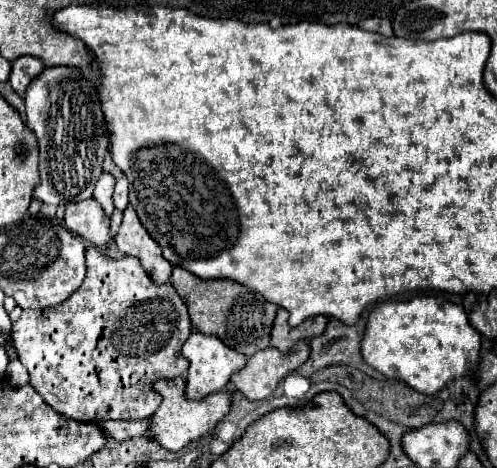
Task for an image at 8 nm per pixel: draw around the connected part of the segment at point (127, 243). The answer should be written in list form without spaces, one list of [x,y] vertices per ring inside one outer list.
[[[127,206],[123,212],[123,222],[119,234],[115,236],[115,244],[125,256],[139,258],[141,266],[153,278],[153,282],[165,284],[169,280],[173,266],[163,258],[161,246],[157,246],[157,242],[153,242],[153,238],[141,226],[131,206]]]

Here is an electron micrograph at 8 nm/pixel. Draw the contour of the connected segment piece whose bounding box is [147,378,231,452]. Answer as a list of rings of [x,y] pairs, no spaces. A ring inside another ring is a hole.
[[[171,378],[171,380],[157,380],[153,384],[153,390],[157,394],[163,396],[161,406],[157,408],[157,412],[149,418],[149,438],[157,440],[157,444],[161,444],[163,448],[171,450],[171,452],[179,452],[181,448],[185,448],[189,442],[205,436],[211,432],[211,428],[225,418],[225,414],[229,412],[229,404],[231,404],[231,396],[227,392],[217,392],[217,394],[209,394],[209,398],[201,398],[201,400],[189,400],[185,398],[185,380],[183,378]]]

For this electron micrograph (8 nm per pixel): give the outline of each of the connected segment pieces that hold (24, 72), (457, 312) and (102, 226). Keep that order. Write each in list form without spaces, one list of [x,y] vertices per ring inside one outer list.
[[[21,56],[13,62],[9,84],[21,98],[25,98],[25,90],[29,88],[29,82],[33,82],[33,78],[37,78],[37,74],[41,74],[41,70],[45,70],[45,66],[39,58]]]
[[[417,296],[405,302],[383,302],[375,306],[367,318],[367,328],[361,342],[361,354],[369,366],[387,378],[399,378],[407,382],[411,388],[423,394],[435,394],[449,380],[469,376],[479,364],[479,348],[481,334],[469,324],[465,310],[437,296]]]
[[[95,198],[67,204],[63,220],[71,232],[83,236],[95,246],[107,246],[113,242],[109,236],[109,218]]]

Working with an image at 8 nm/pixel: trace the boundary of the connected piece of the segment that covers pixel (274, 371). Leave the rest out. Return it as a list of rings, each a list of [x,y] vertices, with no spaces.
[[[297,342],[289,352],[279,352],[277,348],[261,350],[247,360],[247,366],[233,374],[231,382],[249,400],[269,398],[277,384],[291,372],[295,372],[309,358],[307,342]]]

